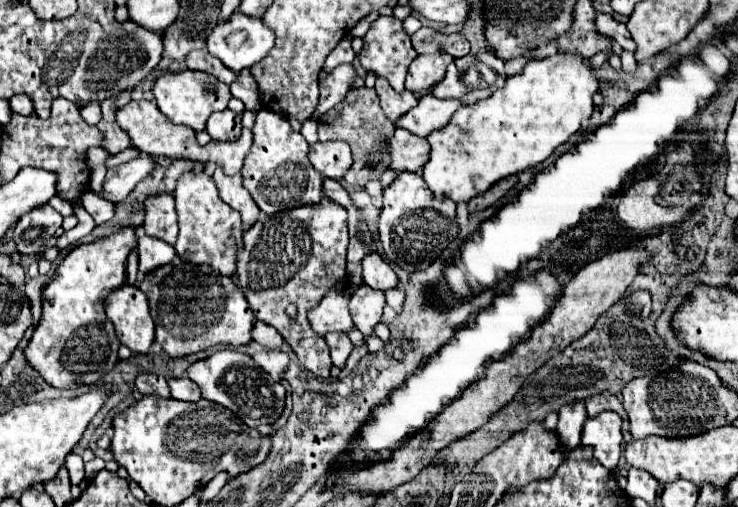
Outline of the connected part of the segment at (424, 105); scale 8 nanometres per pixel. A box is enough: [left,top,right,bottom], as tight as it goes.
[397,93,463,137]

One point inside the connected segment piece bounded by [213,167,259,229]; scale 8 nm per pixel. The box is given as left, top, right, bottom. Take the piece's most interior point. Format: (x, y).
(231, 190)

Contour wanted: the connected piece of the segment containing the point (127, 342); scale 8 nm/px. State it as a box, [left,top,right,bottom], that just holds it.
[105,285,155,353]

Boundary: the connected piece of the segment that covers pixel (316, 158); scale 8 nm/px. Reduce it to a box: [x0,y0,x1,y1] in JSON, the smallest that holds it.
[309,141,351,179]

